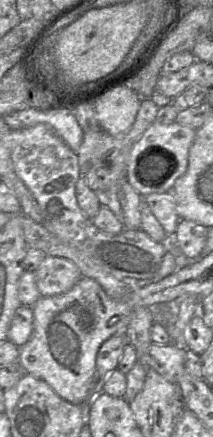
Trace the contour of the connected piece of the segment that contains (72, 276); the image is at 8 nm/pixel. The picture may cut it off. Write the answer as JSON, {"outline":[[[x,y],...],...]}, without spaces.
{"outline":[[[46,255],[34,271],[41,296],[55,296],[68,292],[82,277],[79,268],[70,260]]]}

